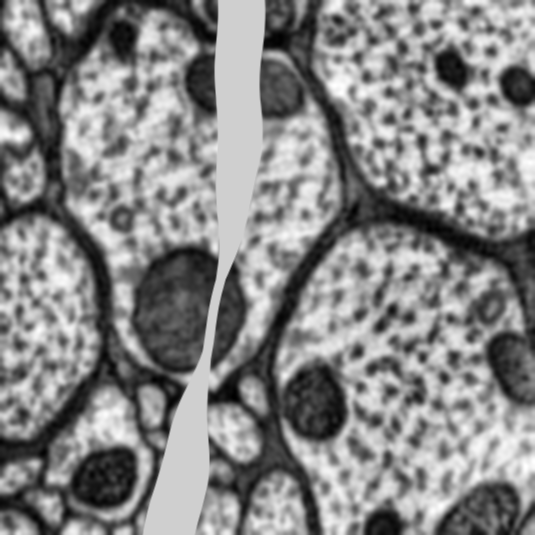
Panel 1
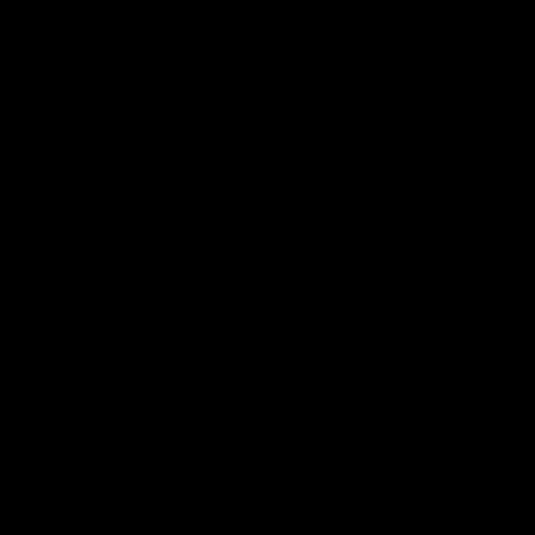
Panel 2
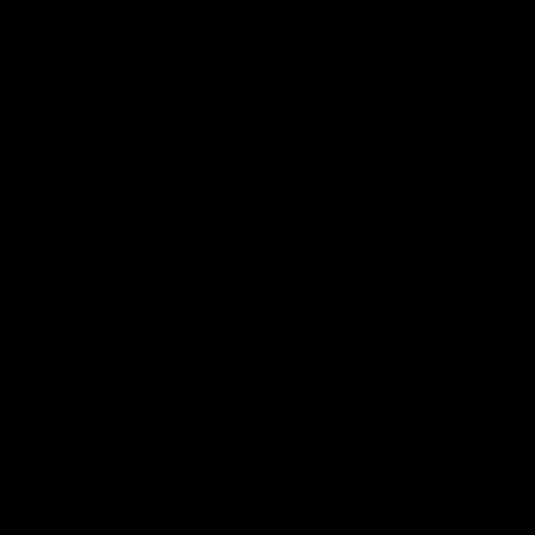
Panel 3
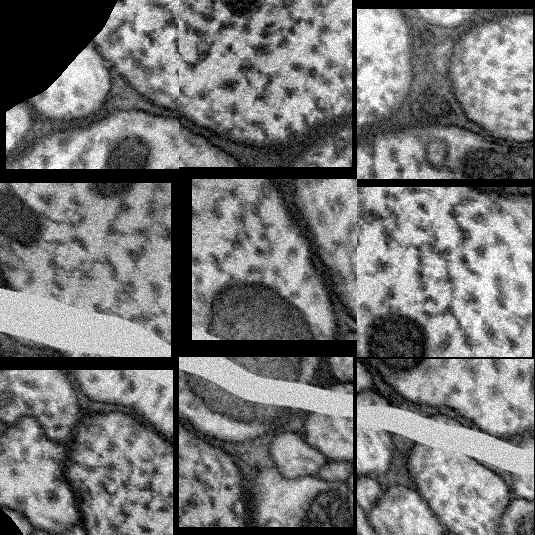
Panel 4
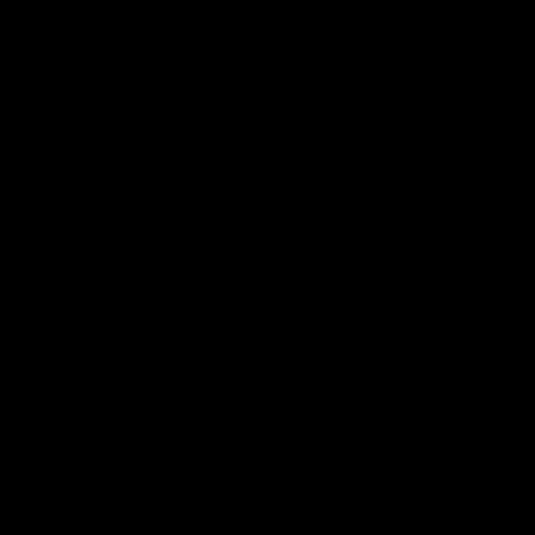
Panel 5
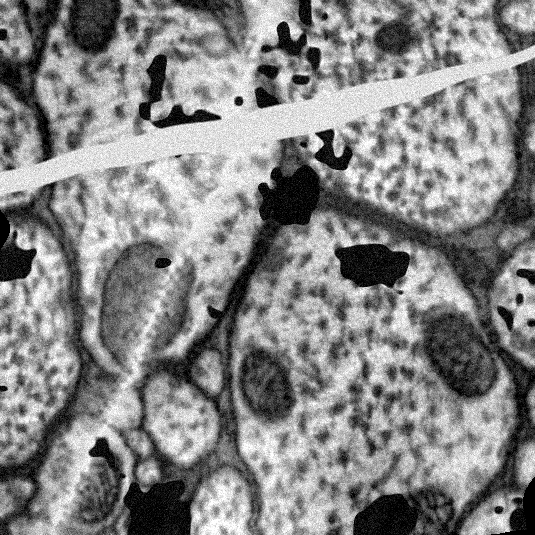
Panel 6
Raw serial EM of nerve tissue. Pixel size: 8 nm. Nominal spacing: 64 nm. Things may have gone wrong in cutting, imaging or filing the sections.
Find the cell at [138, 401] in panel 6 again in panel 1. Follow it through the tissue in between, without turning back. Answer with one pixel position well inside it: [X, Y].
[154, 404]

